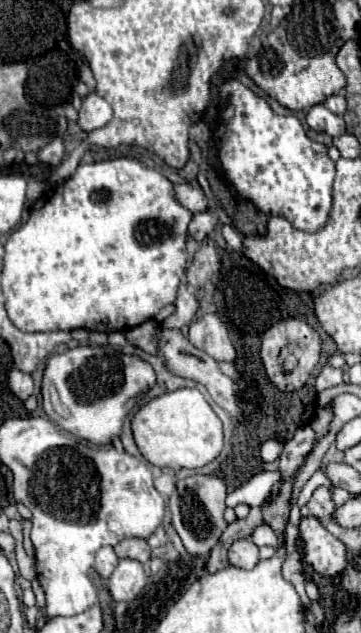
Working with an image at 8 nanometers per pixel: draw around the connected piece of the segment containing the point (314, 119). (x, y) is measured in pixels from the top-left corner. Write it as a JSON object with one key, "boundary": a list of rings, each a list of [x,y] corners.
{"boundary":[[[317,104],[317,106],[309,108],[307,124],[309,124],[309,128],[313,128],[317,132],[325,132],[329,136],[341,136],[345,132],[343,118],[329,112],[323,104]]]}

